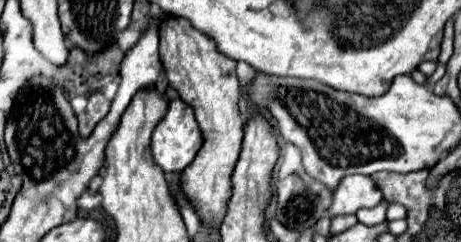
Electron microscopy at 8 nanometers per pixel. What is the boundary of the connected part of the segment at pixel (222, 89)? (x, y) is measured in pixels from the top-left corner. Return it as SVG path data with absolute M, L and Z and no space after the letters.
M167 16L159 24L159 56L165 68L169 86L179 92L179 98L193 106L195 118L203 132L203 146L195 160L181 174L181 188L197 208L203 222L219 226L225 216L225 206L231 196L231 172L241 152L243 120L237 108L239 80L235 60L219 52L215 40L191 26L187 18Z

